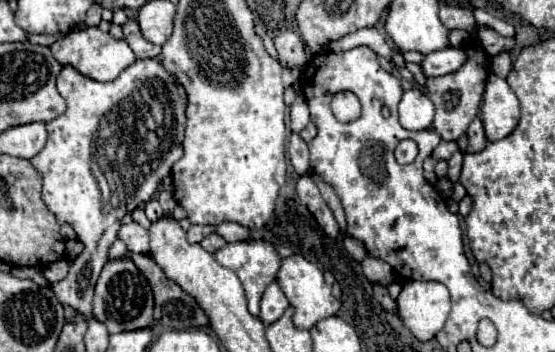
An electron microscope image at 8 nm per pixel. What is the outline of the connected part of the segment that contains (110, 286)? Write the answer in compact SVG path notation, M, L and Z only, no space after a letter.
M130 257L110 259L96 283L94 295L94 317L108 327L108 333L120 333L126 329L140 329L152 323L154 297L144 273L134 265Z

